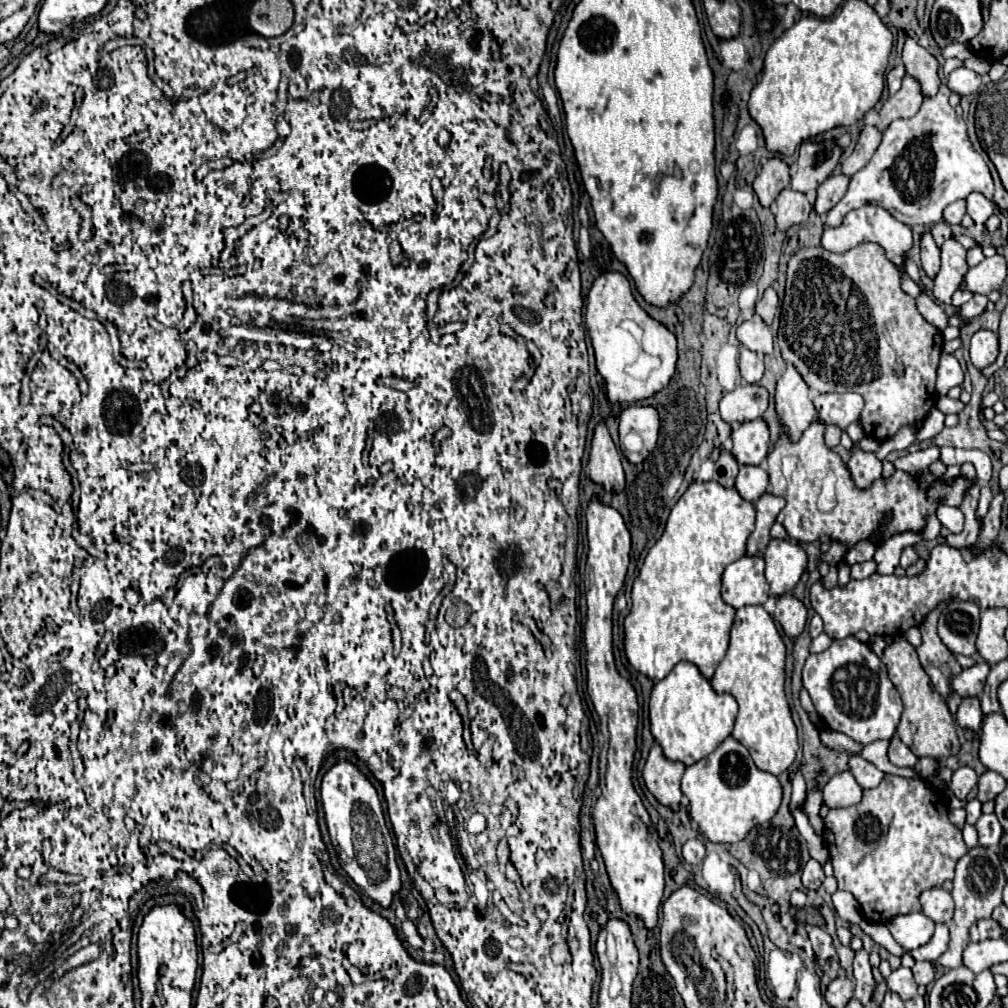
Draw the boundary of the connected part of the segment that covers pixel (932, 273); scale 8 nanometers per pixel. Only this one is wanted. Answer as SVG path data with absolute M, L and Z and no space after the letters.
M927 234L921 240L921 268L925 270L925 274L929 278L935 278L937 272L939 272L939 264L941 264L941 260L939 260L939 248L937 248L933 236Z

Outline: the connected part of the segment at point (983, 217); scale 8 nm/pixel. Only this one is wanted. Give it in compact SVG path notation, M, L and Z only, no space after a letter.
M973 192L969 198L967 198L967 214L973 218L975 224L985 224L989 216L993 216L993 206L991 202L983 196L983 194L977 194Z

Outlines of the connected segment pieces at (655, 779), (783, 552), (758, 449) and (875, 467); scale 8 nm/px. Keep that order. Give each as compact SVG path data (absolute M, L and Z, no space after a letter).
M655 742L649 756L647 764L643 768L643 778L649 788L649 792L665 806L679 806L681 802L681 776L685 772L685 764L667 760L663 756L661 746Z
M773 538L763 558L767 562L765 576L771 586L769 590L771 596L781 596L781 594L791 592L807 568L805 550L789 538L785 540Z
M763 418L751 420L747 424L741 424L733 430L733 456L737 462L743 464L755 464L759 466L767 458L769 450L769 426Z
M855 448L851 452L847 466L859 488L869 488L871 482L875 482L881 476L881 460L875 456L875 452L865 452L861 448Z

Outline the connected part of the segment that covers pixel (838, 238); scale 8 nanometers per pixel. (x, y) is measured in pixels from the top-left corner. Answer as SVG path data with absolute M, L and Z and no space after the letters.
M871 204L861 206L857 210L851 210L843 218L843 224L839 228L825 228L823 236L821 236L821 246L831 250L831 252L847 252L849 248L853 248L853 246L857 246L861 242L875 242L875 244L879 244L881 248L885 248L887 258L903 270L901 254L905 254L913 246L913 236L911 236L911 228L909 226L905 226L899 220L895 220L887 210L871 206Z

